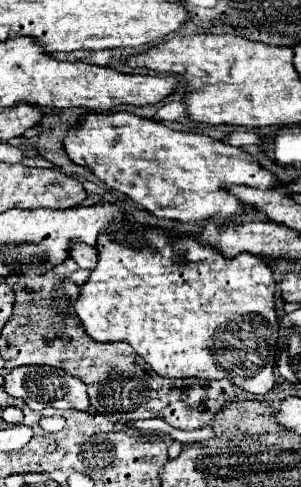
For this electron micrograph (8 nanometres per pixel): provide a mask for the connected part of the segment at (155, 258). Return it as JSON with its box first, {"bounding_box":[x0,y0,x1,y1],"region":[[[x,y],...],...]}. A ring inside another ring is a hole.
{"bounding_box":[75,224,279,394],"region":[[[127,224],[119,234],[101,234],[99,242],[97,242],[97,252],[99,252],[99,262],[97,268],[91,272],[91,278],[87,284],[81,286],[81,296],[75,302],[75,310],[77,316],[81,318],[85,332],[97,340],[97,342],[129,342],[135,352],[147,362],[147,366],[151,370],[155,370],[159,376],[165,378],[209,378],[209,380],[229,380],[235,386],[243,388],[245,392],[251,394],[267,394],[273,384],[275,384],[275,374],[273,374],[273,350],[277,346],[277,338],[279,338],[279,322],[277,322],[277,312],[275,312],[275,292],[277,292],[277,282],[273,278],[271,268],[267,266],[267,262],[259,256],[253,254],[239,254],[233,260],[225,260],[221,256],[221,252],[211,250],[207,246],[197,244],[197,240],[193,238],[173,238],[169,236],[163,228],[151,228],[151,226],[143,226],[143,224]],[[177,244],[185,246],[185,256],[181,260],[175,260],[173,248]]]}

